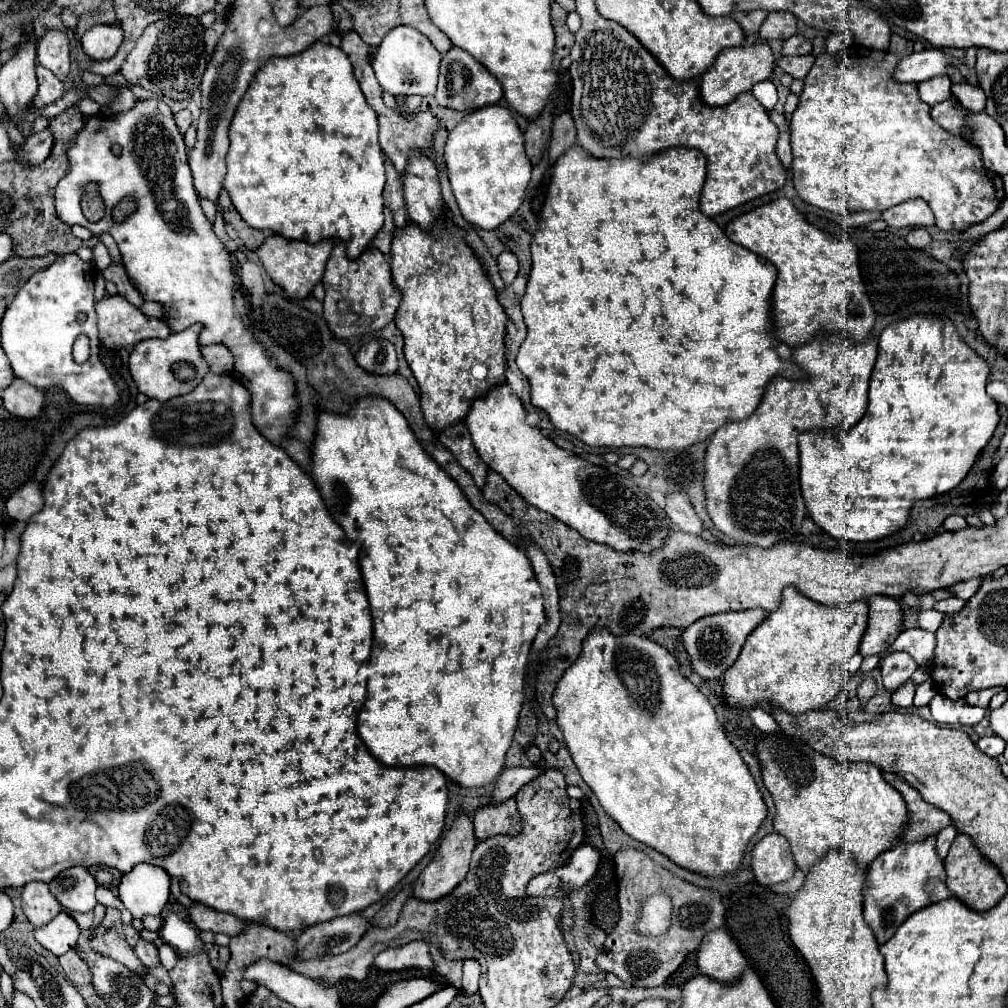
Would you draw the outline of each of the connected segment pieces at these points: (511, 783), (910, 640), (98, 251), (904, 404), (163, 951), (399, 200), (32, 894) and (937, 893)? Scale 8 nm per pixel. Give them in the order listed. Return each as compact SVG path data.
M506 768L502 772L500 780L496 782L488 804L498 804L508 798L514 798L516 792L522 786L526 786L530 782L530 778L534 778L534 776L536 776L536 768Z
M904 630L888 648L888 652L894 650L904 650L916 658L920 666L928 666L934 658L934 648L936 648L936 634L928 630Z
M96 246L96 248L94 248L94 266L96 266L98 270L104 270L110 262L112 262L112 258L110 258L108 248L106 248L106 246Z
M912 316L906 318L898 324L892 324L888 328L884 328L882 336L880 336L880 348L878 348L878 360L870 378L870 400L868 400L868 414L856 424L854 430L842 430L839 428L816 430L816 432L804 432L798 436L798 444L800 444L800 486L802 486L802 496L806 500L806 508L812 516L812 520L826 530L826 533L836 538L853 543L857 542L874 542L874 540L882 540L892 536L894 532L900 532L902 528L906 528L908 524L908 516L910 516L910 508L916 500L922 498L932 498L936 494L948 492L954 486L958 486L966 474L970 472L970 468L974 466L976 458L980 456L980 452L984 450L984 446L990 442L998 422L1000 422L1000 414L998 414L998 404L994 398L990 398L986 394L986 384L988 384L988 362L984 358L980 358L972 348L968 348L968 344L958 336L954 324L950 320L940 320L934 316Z
M162 944L158 948L158 958L160 958L160 964L166 968L166 970L172 970L174 964L178 962L178 954L168 946L168 944Z
M386 158L386 188L384 188L384 202L394 214L394 224L396 228L404 228L408 224L408 210L404 206L404 186L400 182L400 174L396 172L394 164Z
M32 882L22 888L22 910L34 926L42 926L58 912L62 912L62 906L56 902L48 884Z
M936 838L914 844L902 842L872 862L864 886L864 918L878 944L884 944L910 914L950 896L952 892L946 888L944 864L936 854Z

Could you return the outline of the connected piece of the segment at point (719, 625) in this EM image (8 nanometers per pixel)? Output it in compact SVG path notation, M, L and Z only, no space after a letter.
M760 608L740 610L740 612L724 612L724 614L710 614L696 620L682 632L684 648L690 656L692 670L700 674L704 680L718 680L738 658L748 634L766 620L768 612Z

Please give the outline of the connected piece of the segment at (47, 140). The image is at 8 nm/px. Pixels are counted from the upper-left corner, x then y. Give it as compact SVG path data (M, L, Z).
M42 130L38 134L32 134L24 146L18 146L20 148L20 154L22 160L18 158L18 162L24 162L24 164L32 164L32 166L38 166L40 162L44 162L48 158L48 154L52 152L52 142L54 142L54 134L52 130Z

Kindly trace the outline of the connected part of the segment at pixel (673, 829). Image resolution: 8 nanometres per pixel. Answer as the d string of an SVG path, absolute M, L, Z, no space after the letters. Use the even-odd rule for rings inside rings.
M596 628L584 640L584 648L582 648L582 654L578 656L578 660L560 678L560 682L554 690L554 700L552 702L556 704L556 710L558 710L556 720L558 720L558 726L564 732L566 746L572 754L572 758L574 758L574 764L576 764L580 776L590 786L590 790L596 794L596 798L600 800L606 814L612 816L628 836L632 836L634 840L658 850L660 854L670 858L680 868L686 868L690 872L696 872L696 874L702 874L702 876L708 876L708 878L730 876L730 874L736 874L742 868L744 850L746 850L750 838L760 830L762 822L766 820L768 808L762 800L762 794L760 794L746 762L742 760L740 752L732 746L732 742L726 738L720 722L716 720L716 712L714 712L712 704L688 678L684 678L680 674L676 658L666 648L648 640L646 636L626 634L626 636L618 638L618 636L610 634L606 628Z

